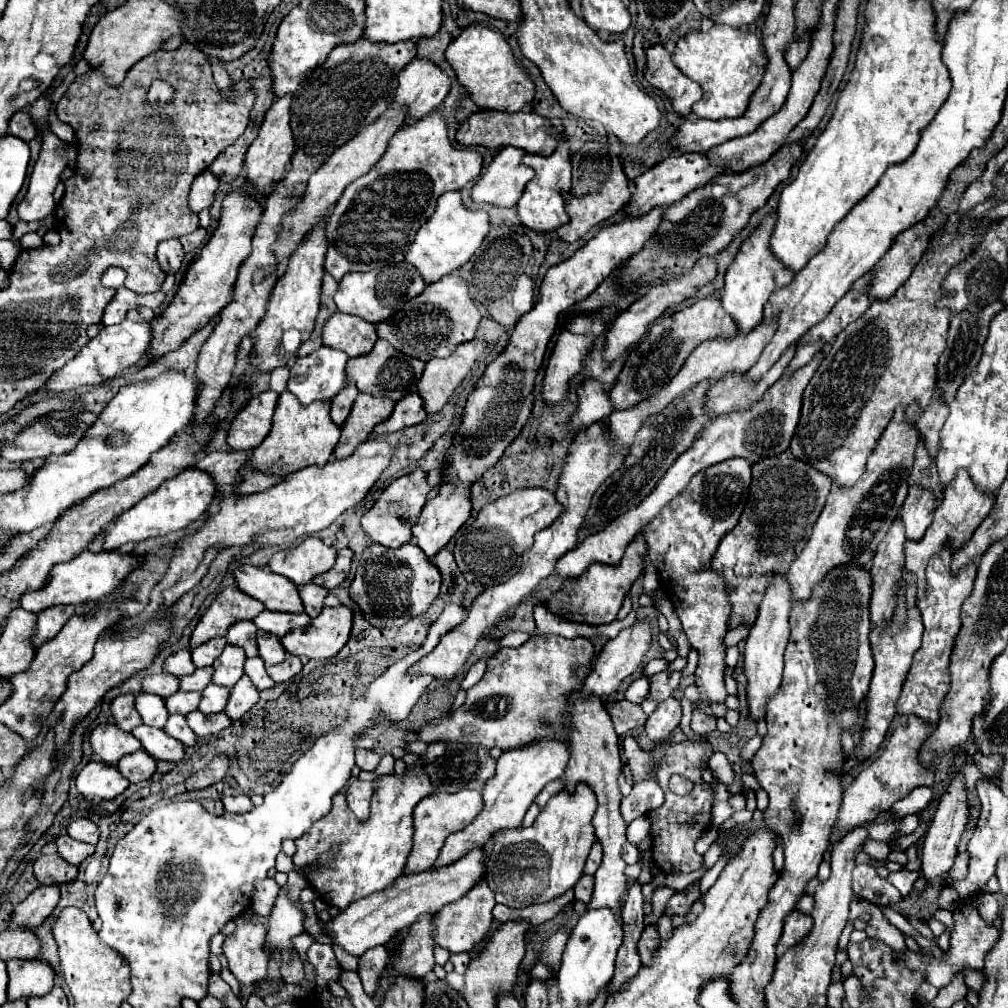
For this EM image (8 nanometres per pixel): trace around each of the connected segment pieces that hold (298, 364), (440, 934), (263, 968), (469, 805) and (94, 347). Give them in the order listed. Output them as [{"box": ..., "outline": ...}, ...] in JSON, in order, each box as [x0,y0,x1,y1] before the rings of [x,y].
[{"box":[287,347,349,405],"outline":[[[321,347],[317,351],[313,351],[307,357],[299,357],[295,361],[295,365],[291,367],[291,377],[287,383],[287,389],[303,403],[309,405],[311,401],[329,401],[333,399],[345,385],[345,367],[347,367],[349,357],[343,351],[335,351],[331,347]]]},{"box":[433,881,495,953],"outline":[[[481,881],[463,899],[443,907],[433,917],[433,939],[435,939],[435,943],[441,945],[443,949],[447,949],[449,953],[463,953],[463,951],[471,953],[471,951],[475,951],[491,929],[493,907],[495,907],[495,893],[489,889],[487,881]]]},{"box":[223,911,269,987],"outline":[[[247,911],[247,913],[243,913],[241,917],[235,919],[237,929],[235,929],[233,935],[229,935],[225,939],[225,945],[223,945],[223,955],[227,957],[229,971],[235,975],[235,979],[239,981],[241,987],[253,985],[257,979],[263,979],[267,975],[267,963],[269,963],[269,959],[263,951],[265,927],[261,923],[251,923],[251,915],[253,915],[253,911]]]},{"box":[405,791,483,873],"outline":[[[459,791],[459,793],[451,793],[451,795],[439,793],[439,795],[431,795],[431,797],[419,801],[413,811],[415,835],[413,835],[413,849],[407,859],[405,873],[421,873],[421,871],[429,869],[435,863],[445,839],[451,833],[467,827],[479,815],[481,809],[483,809],[483,795],[479,791]]]},{"box":[43,319,153,393],"outline":[[[125,319],[119,325],[103,327],[101,333],[95,339],[91,339],[79,351],[79,355],[73,361],[69,361],[63,369],[53,373],[53,377],[47,381],[47,385],[43,389],[45,391],[63,393],[63,391],[73,391],[73,389],[83,387],[83,385],[97,385],[97,383],[103,383],[107,379],[113,379],[115,375],[123,373],[125,369],[137,365],[137,361],[151,347],[151,339],[153,339],[153,335],[151,335],[151,321],[131,321],[131,319]]]}]

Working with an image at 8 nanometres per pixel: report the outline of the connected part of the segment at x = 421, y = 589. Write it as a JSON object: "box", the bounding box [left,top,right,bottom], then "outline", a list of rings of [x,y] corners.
{"box":[349,543,441,629],"outline":[[[407,543],[399,549],[371,545],[359,559],[355,577],[349,585],[349,597],[361,607],[365,619],[379,629],[401,627],[409,619],[425,613],[437,599],[441,585],[439,569],[415,545]]]}

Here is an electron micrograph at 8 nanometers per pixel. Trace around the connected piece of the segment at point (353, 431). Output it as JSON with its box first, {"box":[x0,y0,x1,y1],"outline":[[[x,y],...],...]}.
{"box":[335,393,395,457],"outline":[[[359,393],[347,421],[341,429],[341,439],[335,447],[335,457],[351,457],[353,451],[359,447],[359,443],[367,441],[373,427],[381,421],[385,421],[395,407],[393,399],[387,397],[375,397],[367,393]]]}

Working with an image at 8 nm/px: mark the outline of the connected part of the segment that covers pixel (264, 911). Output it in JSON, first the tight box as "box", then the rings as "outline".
{"box":[251,877,279,917],"outline":[[[267,877],[263,881],[257,881],[257,889],[255,889],[255,897],[251,901],[251,909],[263,917],[267,917],[271,913],[271,907],[275,903],[279,895],[279,885],[275,883],[275,879]]]}

